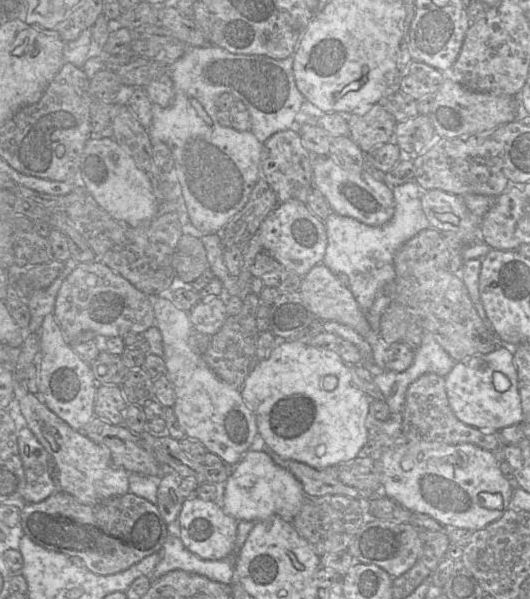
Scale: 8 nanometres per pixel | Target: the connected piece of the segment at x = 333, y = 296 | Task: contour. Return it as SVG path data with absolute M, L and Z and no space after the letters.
M322 263L315 265L302 277L299 293L315 317L323 321L336 321L348 325L358 332L372 348L373 364L385 370L385 353L388 344L381 337L380 330L379 332L372 330L366 319L366 313L361 310L350 290L343 286L325 265Z

